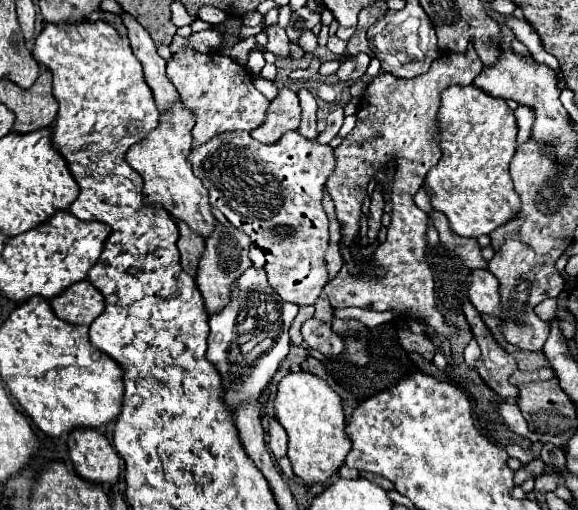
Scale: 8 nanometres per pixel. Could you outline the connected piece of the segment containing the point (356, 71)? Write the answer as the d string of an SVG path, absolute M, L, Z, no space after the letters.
M359 53L357 57L347 57L337 69L337 77L344 83L353 83L361 79L371 61L371 57L367 53Z

